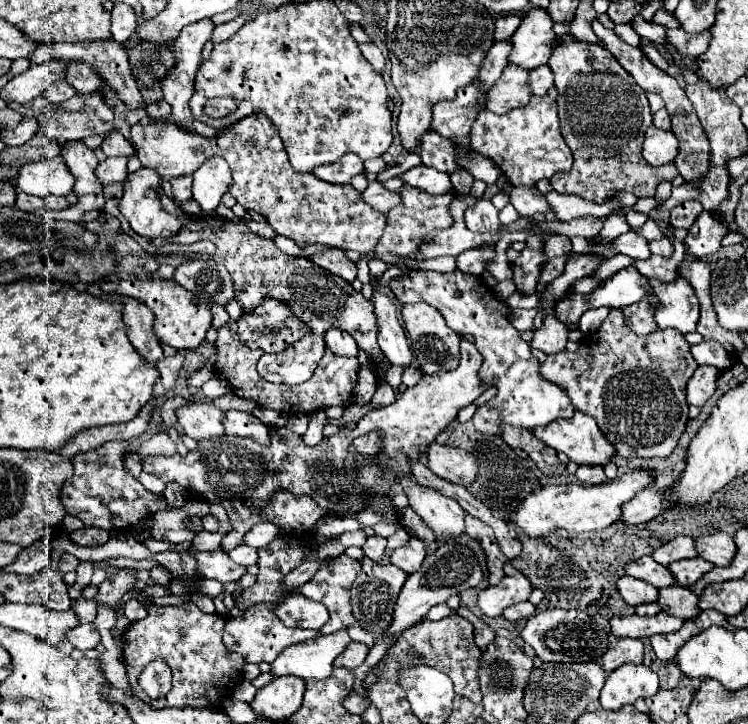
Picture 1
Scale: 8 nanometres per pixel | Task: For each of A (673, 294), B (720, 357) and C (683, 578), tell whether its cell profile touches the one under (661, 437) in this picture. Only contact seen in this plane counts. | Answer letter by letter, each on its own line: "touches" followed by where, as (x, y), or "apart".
A: touches (671, 328)
B: touches (694, 357)
C: apart

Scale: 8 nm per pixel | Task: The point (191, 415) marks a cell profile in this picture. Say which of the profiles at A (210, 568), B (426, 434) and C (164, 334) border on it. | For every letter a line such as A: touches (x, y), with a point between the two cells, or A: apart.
A: apart
B: touches (212, 437)
C: apart

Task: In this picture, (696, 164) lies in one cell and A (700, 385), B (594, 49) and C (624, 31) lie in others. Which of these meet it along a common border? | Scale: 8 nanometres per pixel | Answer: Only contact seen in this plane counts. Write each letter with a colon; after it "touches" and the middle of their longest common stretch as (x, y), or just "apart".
A: apart
B: touches (622, 66)
C: touches (624, 40)

